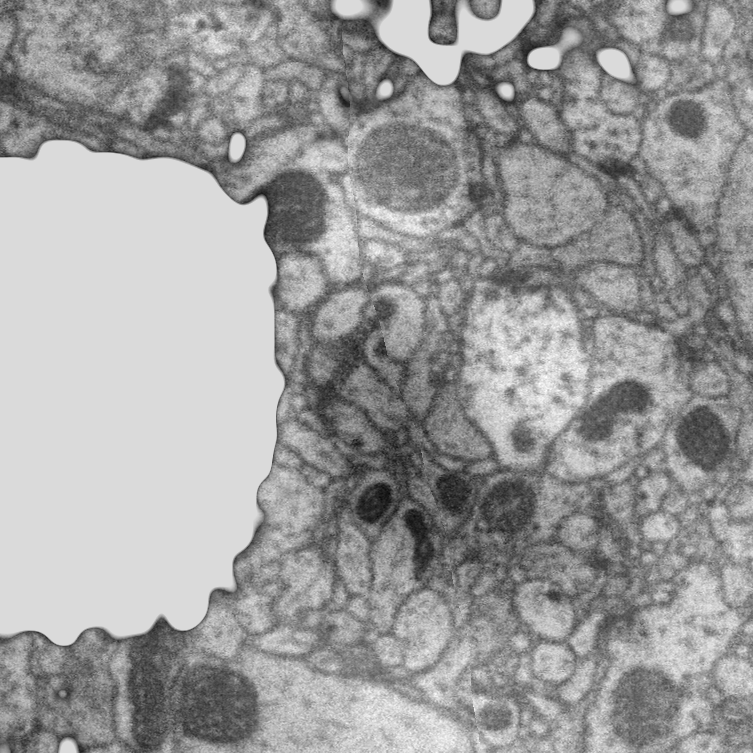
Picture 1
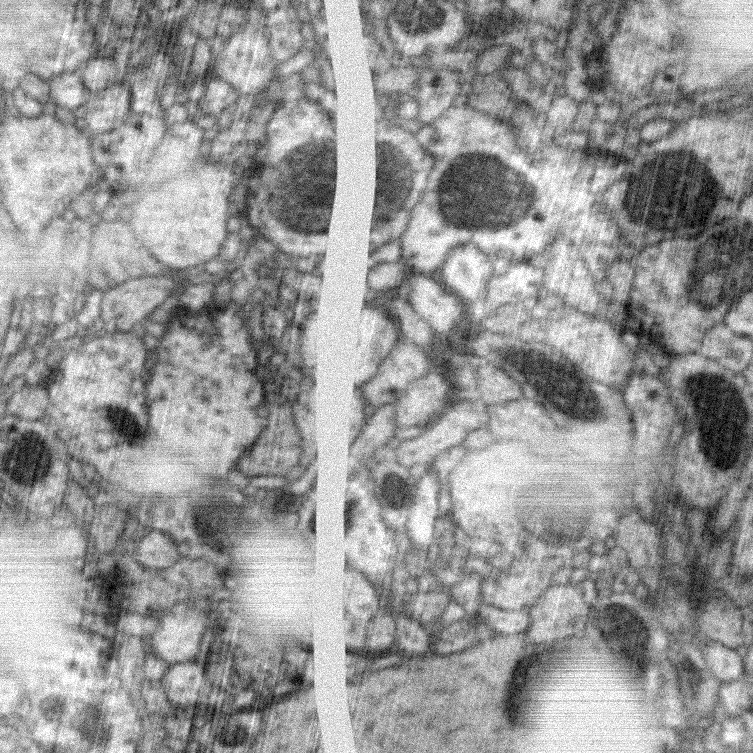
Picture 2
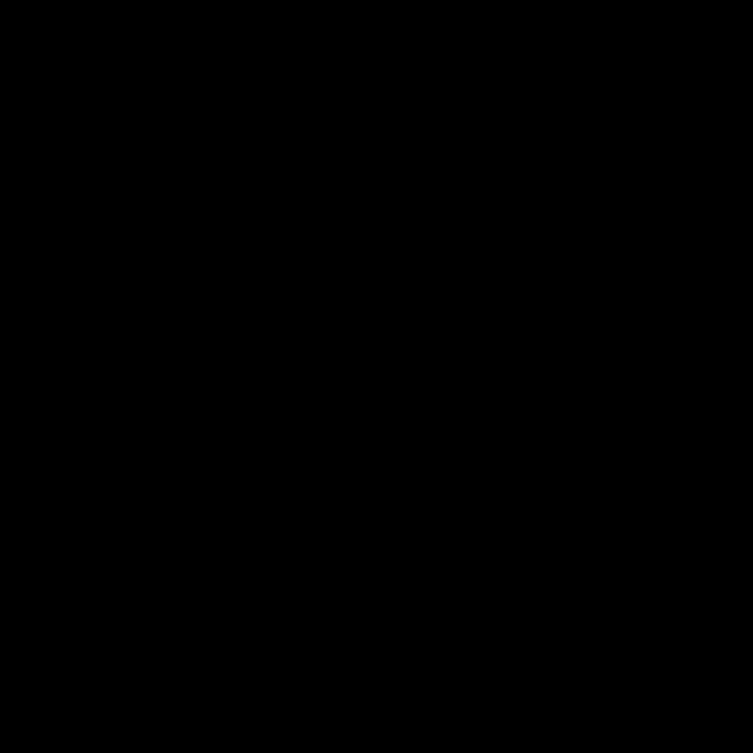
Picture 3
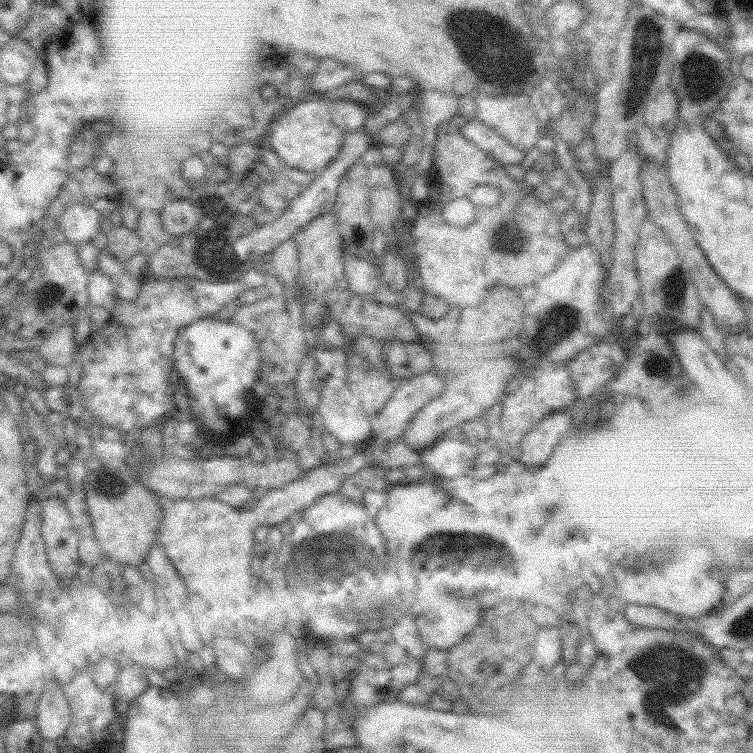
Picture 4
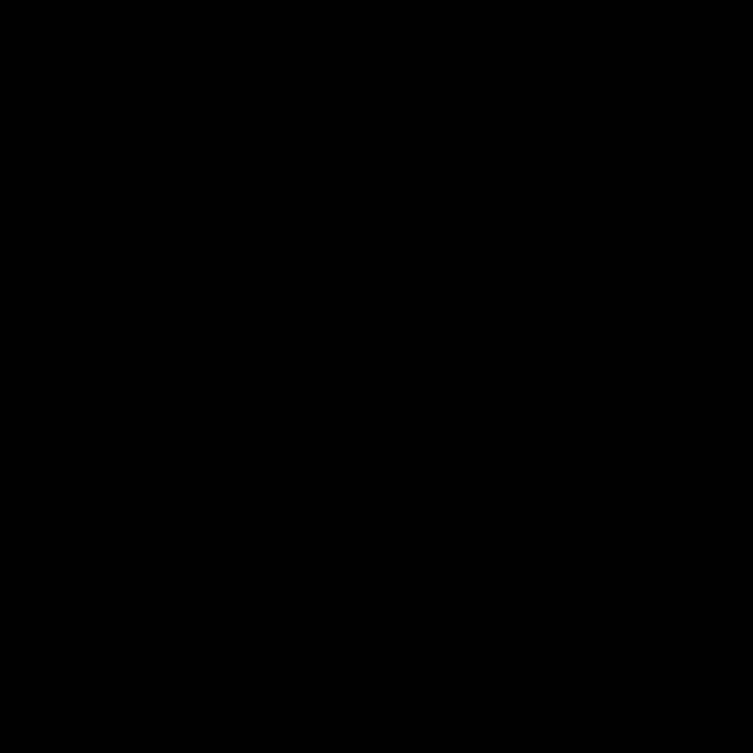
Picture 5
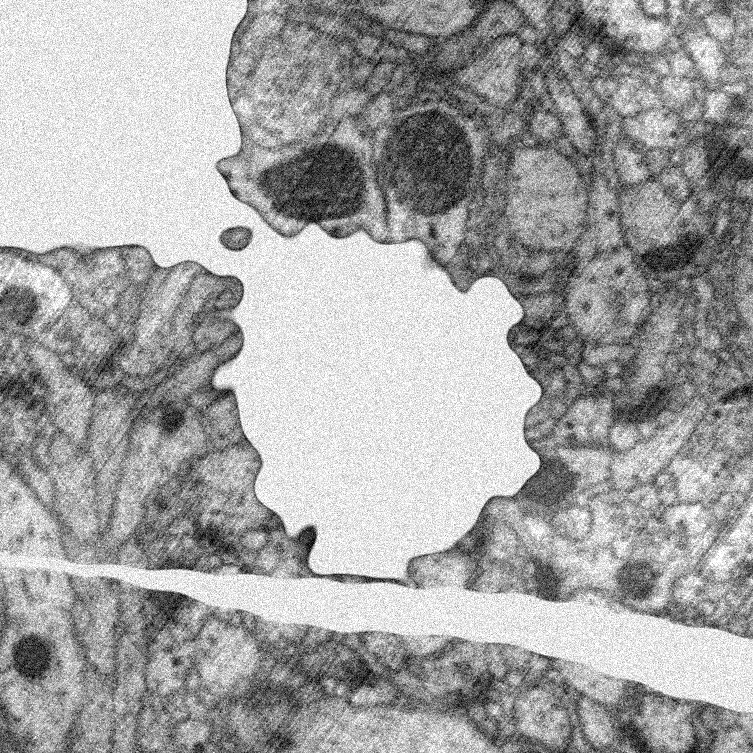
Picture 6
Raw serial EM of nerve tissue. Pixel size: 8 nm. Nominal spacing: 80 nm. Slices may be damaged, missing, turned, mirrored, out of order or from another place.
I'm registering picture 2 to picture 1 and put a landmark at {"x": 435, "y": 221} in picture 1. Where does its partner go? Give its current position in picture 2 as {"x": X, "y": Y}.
{"x": 290, "y": 240}

